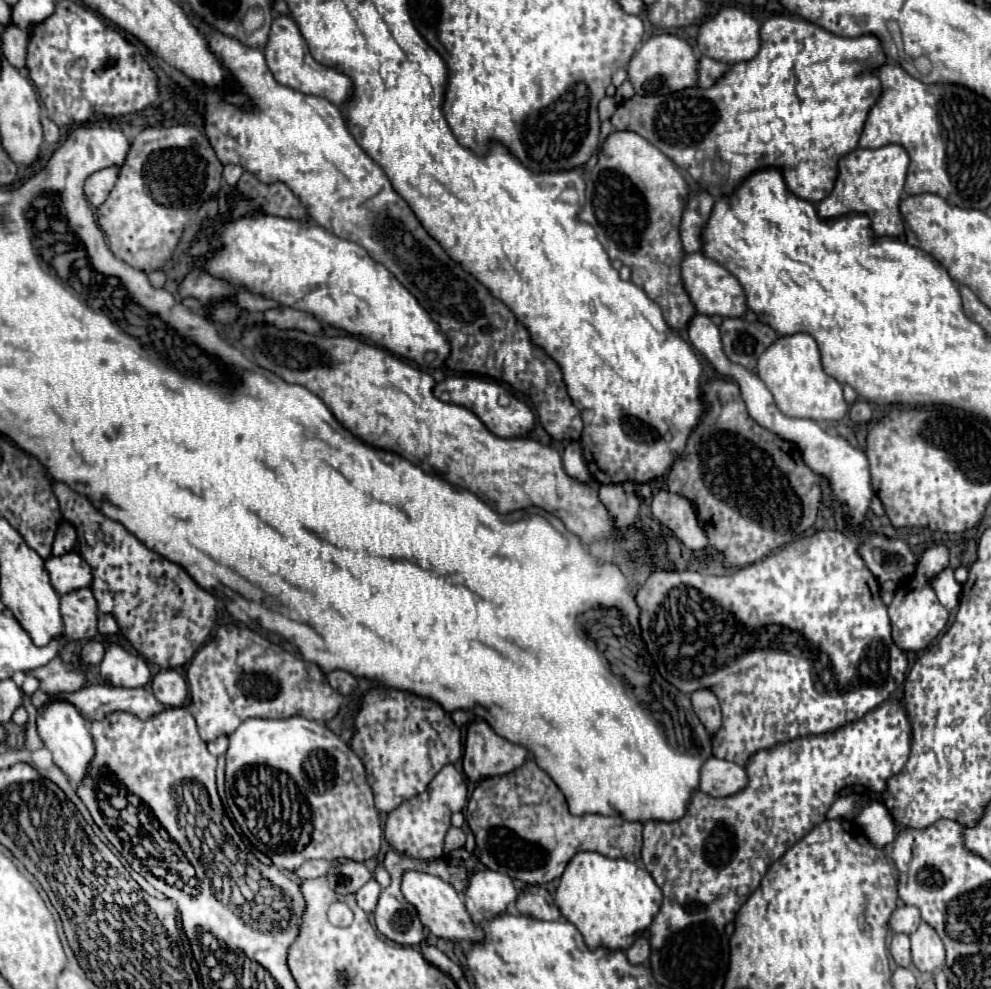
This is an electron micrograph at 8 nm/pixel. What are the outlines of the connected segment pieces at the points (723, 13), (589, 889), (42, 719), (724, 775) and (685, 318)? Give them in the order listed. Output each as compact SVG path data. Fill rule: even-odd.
M721 9L715 17L705 21L699 27L699 37L697 37L697 49L701 55L711 57L721 63L741 63L741 61L751 61L759 49L761 49L761 27L759 23L747 15L741 9Z
M579 851L569 861L555 893L561 915L579 929L589 949L629 949L635 935L651 925L661 901L663 893L651 873L627 859L609 859L597 851Z
M53 701L51 705L45 705L39 711L37 717L37 731L41 741L49 747L49 751L53 753L53 761L55 765L69 777L71 783L79 785L87 773L89 773L89 763L95 757L95 745L93 745L93 737L89 733L89 725L87 721L81 717L81 713L65 703L65 701Z
M711 757L703 765L699 789L711 797L729 797L747 787L747 771L731 761Z
M613 131L603 141L597 165L587 177L587 203L581 211L581 219L595 227L609 259L621 259L621 263L631 269L631 281L639 285L647 293L647 297L661 307L663 317L667 325L671 325L671 329L687 327L687 323L695 315L695 307L687 291L683 289L679 275L679 263L685 255L679 239L679 223L687 195L689 183L665 153L661 153L653 143L649 143L635 131Z

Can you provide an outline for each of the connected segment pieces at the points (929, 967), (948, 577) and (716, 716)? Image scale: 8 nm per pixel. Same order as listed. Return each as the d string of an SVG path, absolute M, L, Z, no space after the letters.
M921 923L919 929L911 935L911 957L913 965L927 973L933 973L945 965L943 941L931 925Z
M943 569L943 573L939 573L939 577L935 577L933 581L933 589L939 597L939 601L951 611L957 607L959 601L959 583L955 581L953 569Z
M699 689L691 693L691 703L695 715L699 717L699 721L703 721L707 733L713 735L721 725L721 709L717 697L709 689Z

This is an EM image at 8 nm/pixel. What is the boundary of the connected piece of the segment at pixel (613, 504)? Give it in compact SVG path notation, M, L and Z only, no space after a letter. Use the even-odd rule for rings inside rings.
M601 485L599 497L615 517L619 529L627 529L641 509L641 501L635 495L627 495L621 485Z

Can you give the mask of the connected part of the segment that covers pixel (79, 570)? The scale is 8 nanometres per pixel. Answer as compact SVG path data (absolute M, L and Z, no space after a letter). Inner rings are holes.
M75 551L65 553L63 557L49 557L45 565L51 577L51 585L53 589L57 589L59 595L67 595L77 589L89 587L93 581L91 567Z

